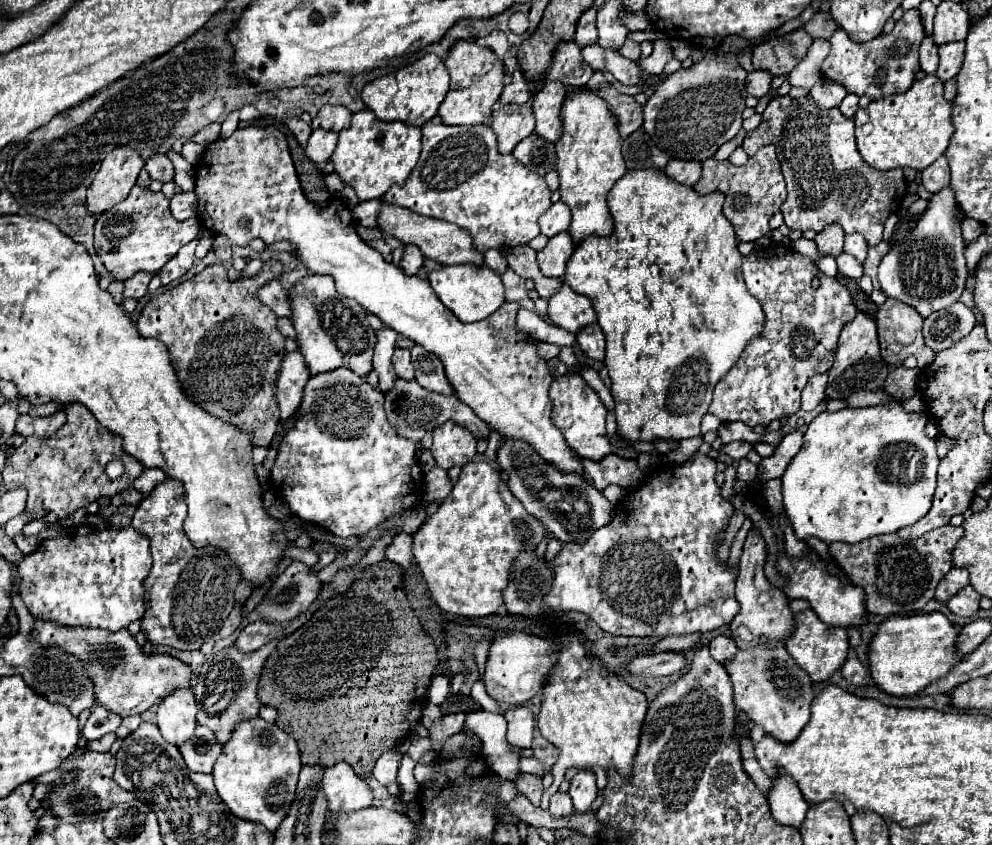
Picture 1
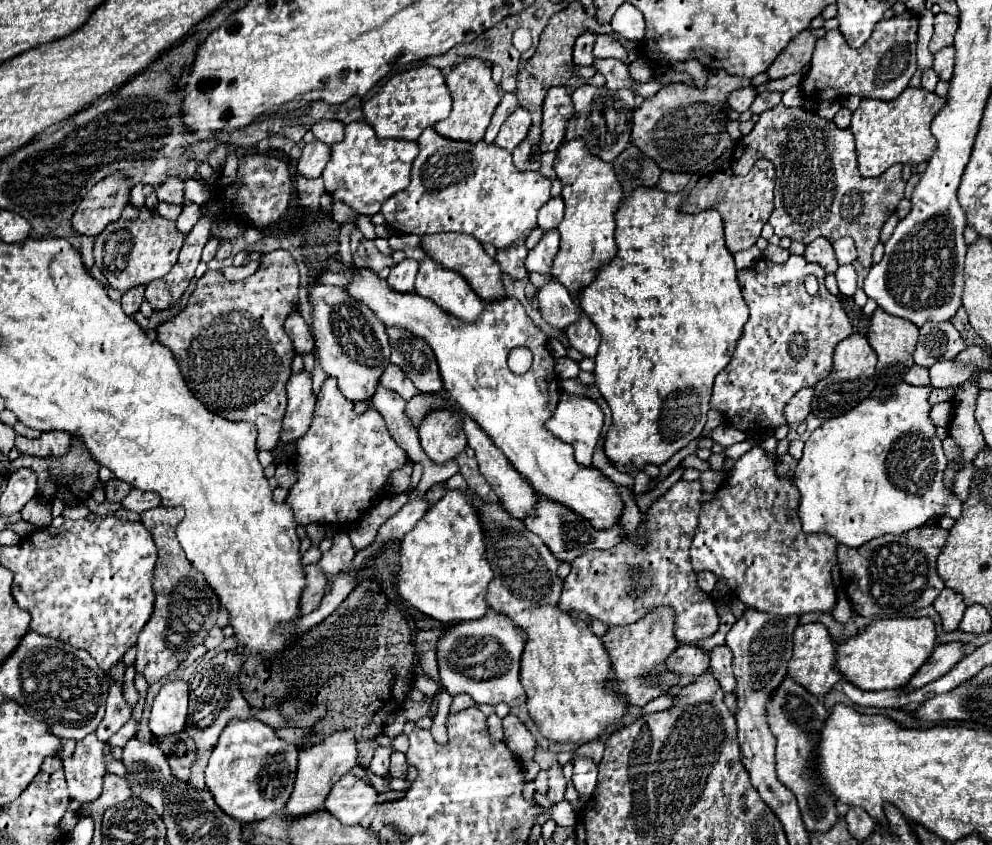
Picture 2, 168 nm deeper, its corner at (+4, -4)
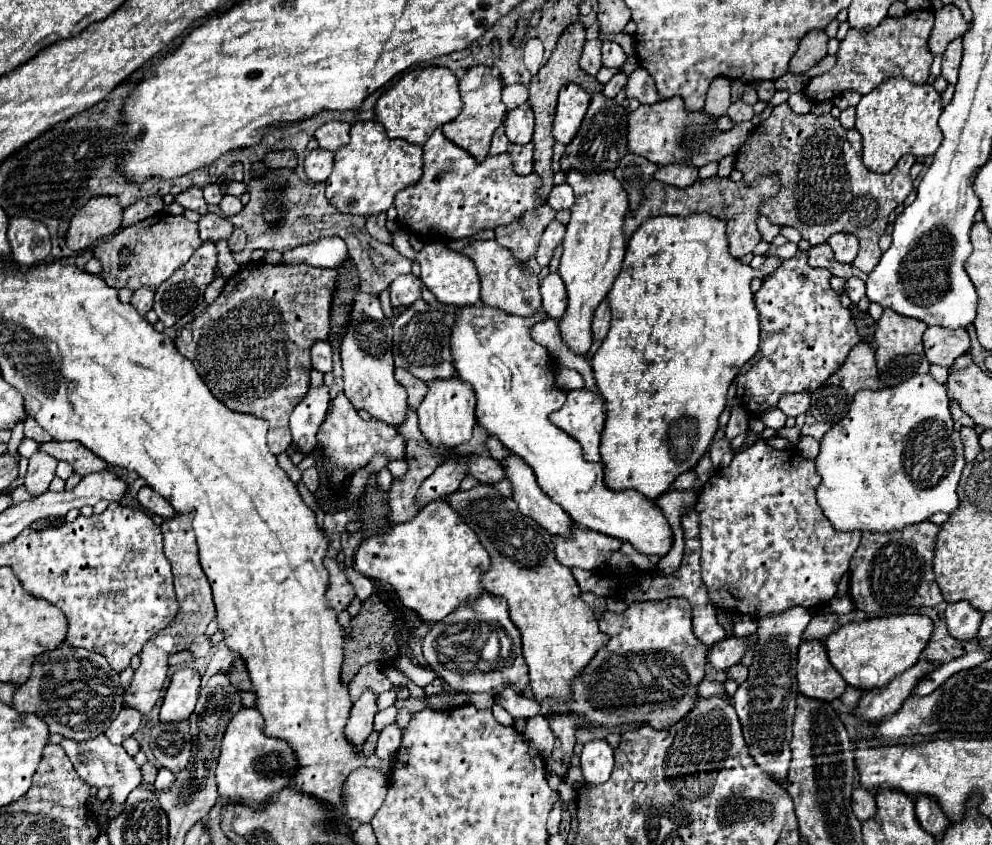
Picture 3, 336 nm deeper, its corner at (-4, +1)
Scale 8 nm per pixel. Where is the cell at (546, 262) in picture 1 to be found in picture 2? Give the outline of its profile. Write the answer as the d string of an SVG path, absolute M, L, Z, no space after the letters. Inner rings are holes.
M548 230L540 242L528 252L526 258L526 270L528 272L538 272L538 274L550 274L552 260L558 252L560 246L560 234L558 230Z

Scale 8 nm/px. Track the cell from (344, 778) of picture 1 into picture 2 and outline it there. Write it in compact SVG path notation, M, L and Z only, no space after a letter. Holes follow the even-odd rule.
M344 774L326 798L326 810L334 814L342 824L358 824L374 806L378 792L366 780Z

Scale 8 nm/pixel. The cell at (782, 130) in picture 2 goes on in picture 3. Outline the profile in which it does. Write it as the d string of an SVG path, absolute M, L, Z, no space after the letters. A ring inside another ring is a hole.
M780 103L772 109L770 117L762 121L748 137L748 141L742 145L742 149L736 155L736 169L744 173L744 181L752 181L756 175L766 175L766 173L778 173L780 175L780 193L772 199L768 199L762 207L760 213L766 215L774 225L790 225L796 227L810 245L826 243L830 235L846 231L854 233L860 239L860 251L858 257L854 259L854 265L864 271L872 273L874 267L878 265L878 259L882 251L878 249L878 239L884 235L884 229L888 225L890 213L904 203L908 193L912 191L912 179L910 179L910 167L914 165L914 157L902 157L898 165L888 173L888 175L878 175L868 171L862 165L862 137L856 129L846 129L842 123L828 115L798 115L794 113L788 103Z

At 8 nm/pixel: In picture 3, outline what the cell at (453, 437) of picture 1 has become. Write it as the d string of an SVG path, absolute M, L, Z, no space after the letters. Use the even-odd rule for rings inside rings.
M460 379L434 381L434 383L430 383L424 401L416 409L418 419L420 419L420 431L434 447L444 445L444 447L454 449L462 443L468 443L472 437L472 429L476 425L474 407L476 407L476 397L468 383L464 383Z

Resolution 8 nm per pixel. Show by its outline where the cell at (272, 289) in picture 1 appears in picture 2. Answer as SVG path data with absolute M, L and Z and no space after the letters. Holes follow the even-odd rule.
M298 312L290 314L290 316L286 318L284 326L286 326L288 336L292 338L294 348L296 348L296 352L298 352L300 356L304 356L304 354L314 354L314 338L312 338L306 322L302 320L302 316L300 316Z

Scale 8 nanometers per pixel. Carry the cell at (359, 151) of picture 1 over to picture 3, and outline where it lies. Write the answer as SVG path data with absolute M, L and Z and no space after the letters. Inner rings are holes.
M358 121L352 125L350 143L336 151L334 171L326 179L326 197L344 213L376 215L384 213L394 195L422 177L422 147L404 139L388 139L378 121Z

